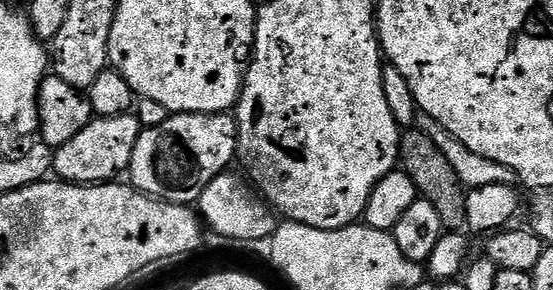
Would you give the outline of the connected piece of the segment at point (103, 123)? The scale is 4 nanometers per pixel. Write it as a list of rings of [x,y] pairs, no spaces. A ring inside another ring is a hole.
[[[127,114],[125,116],[117,116],[116,118],[91,119],[88,126],[84,126],[84,130],[80,130],[80,134],[76,134],[76,138],[72,138],[68,142],[64,142],[64,146],[54,149],[54,167],[53,175],[59,181],[67,184],[104,184],[113,181],[115,178],[127,171],[132,158],[132,150],[138,141],[138,135],[142,133],[143,127],[138,122],[137,115]]]

